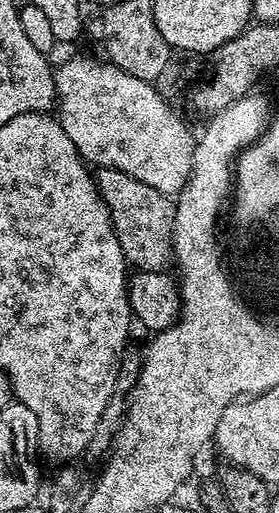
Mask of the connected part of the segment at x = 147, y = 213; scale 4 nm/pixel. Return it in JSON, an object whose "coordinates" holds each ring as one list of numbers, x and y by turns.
{"coordinates":[[104,167,98,172,97,186,99,196,111,214,117,237,121,241,123,256,127,258,132,268,141,271,162,271,170,268,173,263,173,207,166,198,160,197,153,189,153,185,145,185,137,181,137,177,129,177,129,173,121,173,121,169]]}

